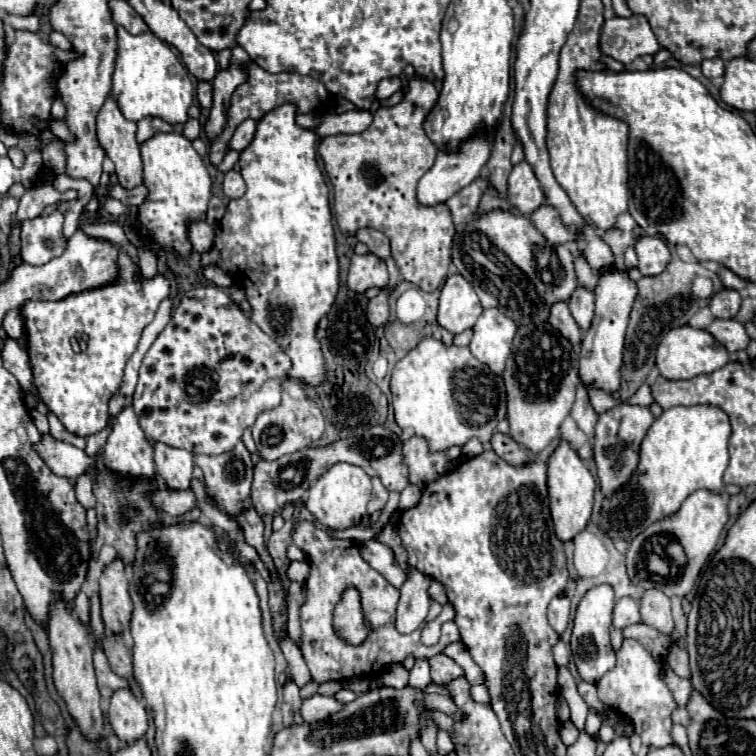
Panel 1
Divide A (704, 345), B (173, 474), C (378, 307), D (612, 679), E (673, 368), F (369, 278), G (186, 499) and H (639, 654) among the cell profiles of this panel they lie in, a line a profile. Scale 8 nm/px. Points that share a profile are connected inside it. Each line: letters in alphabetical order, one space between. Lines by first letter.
A E
B
C
D H
F
G

